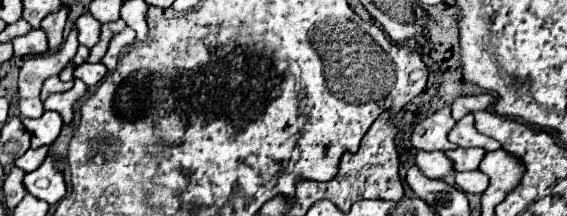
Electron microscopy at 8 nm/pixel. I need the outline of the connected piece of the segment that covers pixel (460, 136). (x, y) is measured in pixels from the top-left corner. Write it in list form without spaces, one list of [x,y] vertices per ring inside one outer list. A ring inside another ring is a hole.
[[[468,114],[464,116],[452,130],[452,134],[448,134],[450,142],[454,142],[456,146],[462,148],[484,148],[484,150],[498,150],[500,142],[496,142],[494,138],[488,138],[484,134],[480,134],[474,126],[474,116]]]

